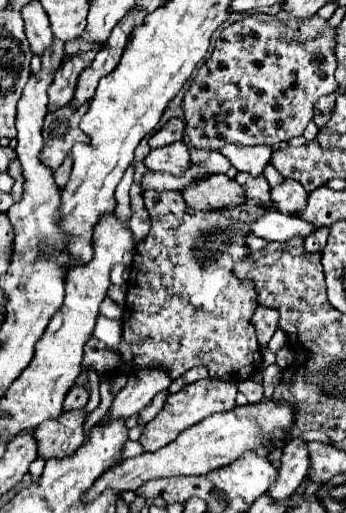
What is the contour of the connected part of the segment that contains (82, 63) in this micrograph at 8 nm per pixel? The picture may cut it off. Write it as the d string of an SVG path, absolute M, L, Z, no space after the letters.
M96 50L64 60L64 64L58 68L58 72L54 76L52 86L48 88L48 112L54 112L72 102L76 80L80 76L80 72L94 60L94 56L96 56Z

